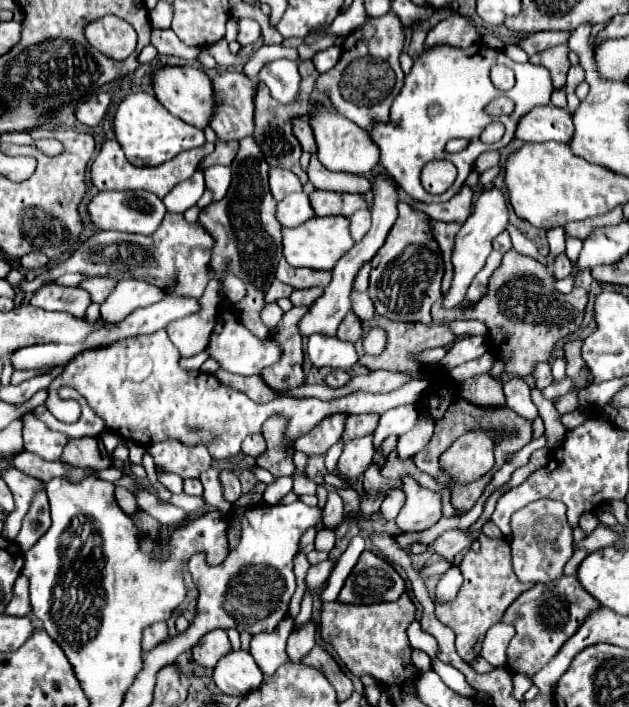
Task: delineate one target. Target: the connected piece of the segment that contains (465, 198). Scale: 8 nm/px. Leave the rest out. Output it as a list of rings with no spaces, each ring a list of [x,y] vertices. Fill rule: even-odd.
[[[464,185],[464,189],[456,197],[452,197],[452,201],[432,203],[432,205],[426,205],[426,203],[412,203],[412,205],[416,205],[416,209],[428,211],[434,221],[464,223],[472,213],[472,195],[474,195],[474,189]]]

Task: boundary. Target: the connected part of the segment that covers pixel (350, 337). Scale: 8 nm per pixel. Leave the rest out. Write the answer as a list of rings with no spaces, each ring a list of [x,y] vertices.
[[[350,311],[344,321],[338,327],[336,337],[340,341],[348,341],[348,343],[356,343],[362,337],[362,321],[358,319],[358,315],[354,311]]]

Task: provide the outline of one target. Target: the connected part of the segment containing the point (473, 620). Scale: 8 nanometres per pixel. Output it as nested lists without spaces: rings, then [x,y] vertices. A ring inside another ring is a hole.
[[[480,535],[480,551],[468,551],[460,561],[460,571],[464,577],[464,583],[458,591],[458,597],[448,603],[436,603],[436,617],[448,625],[456,633],[456,651],[466,661],[472,663],[482,649],[484,635],[488,627],[504,617],[504,611],[512,605],[512,601],[530,589],[532,585],[524,585],[514,569],[512,569],[512,555],[506,541],[496,541],[486,535]]]

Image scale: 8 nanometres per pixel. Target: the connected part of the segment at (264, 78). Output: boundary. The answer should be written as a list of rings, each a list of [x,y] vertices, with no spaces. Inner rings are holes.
[[[274,59],[266,63],[258,79],[270,89],[270,95],[276,97],[276,101],[290,105],[298,101],[300,95],[300,73],[298,63],[292,59]]]

